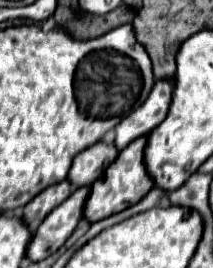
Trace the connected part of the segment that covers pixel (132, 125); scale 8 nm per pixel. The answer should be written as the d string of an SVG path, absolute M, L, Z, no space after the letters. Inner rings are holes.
M156 81L146 103L142 103L142 107L136 107L136 111L126 115L126 119L118 123L118 127L114 129L114 145L118 145L118 151L122 151L130 141L148 135L148 131L164 121L172 99L172 89L174 81Z

